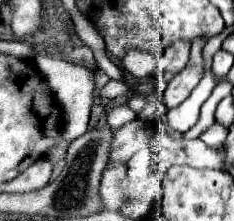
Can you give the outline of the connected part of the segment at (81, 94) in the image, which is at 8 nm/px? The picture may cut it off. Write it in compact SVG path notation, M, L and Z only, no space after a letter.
M37 56L35 64L39 70L47 76L47 82L55 94L55 100L63 108L65 114L65 140L75 140L87 132L89 116L91 116L91 106L93 106L93 90L95 90L95 80L93 74L77 64L65 62L61 58L51 58L51 56Z

